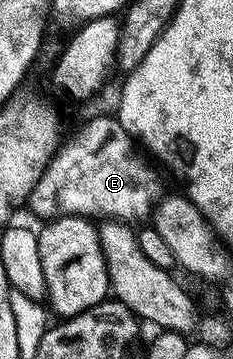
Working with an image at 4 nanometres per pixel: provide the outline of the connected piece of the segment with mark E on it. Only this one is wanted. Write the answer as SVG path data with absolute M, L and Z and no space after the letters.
M93 117L97 118L91 119L78 132L77 139L65 151L62 149L43 176L39 176L39 184L35 184L28 200L28 209L33 209L34 216L40 220L102 214L102 219L122 224L134 224L144 218L146 221L163 197L162 171L144 153L137 154L138 143L116 117Z

